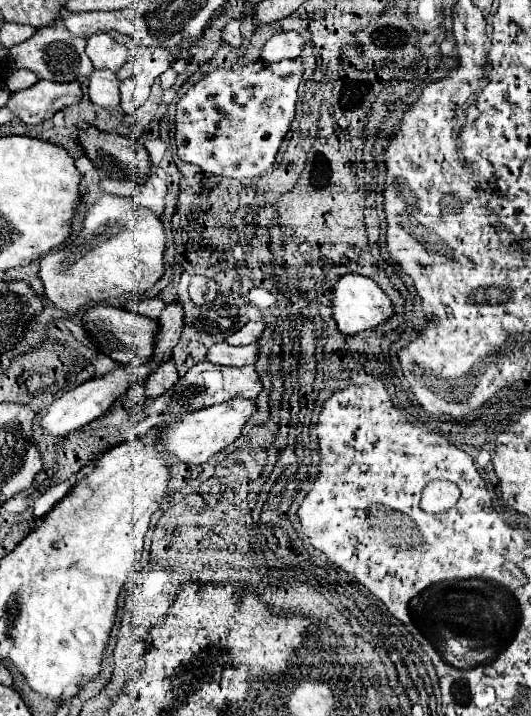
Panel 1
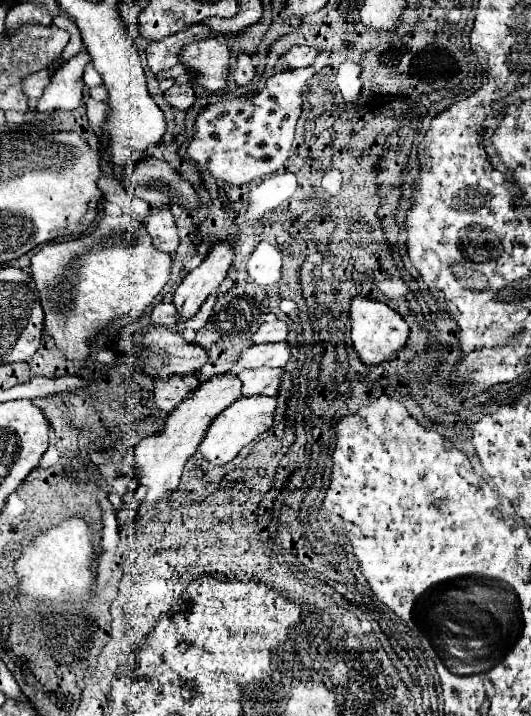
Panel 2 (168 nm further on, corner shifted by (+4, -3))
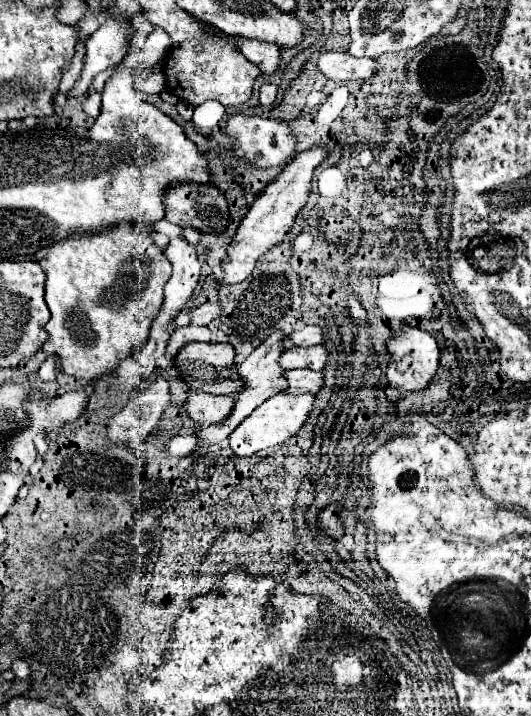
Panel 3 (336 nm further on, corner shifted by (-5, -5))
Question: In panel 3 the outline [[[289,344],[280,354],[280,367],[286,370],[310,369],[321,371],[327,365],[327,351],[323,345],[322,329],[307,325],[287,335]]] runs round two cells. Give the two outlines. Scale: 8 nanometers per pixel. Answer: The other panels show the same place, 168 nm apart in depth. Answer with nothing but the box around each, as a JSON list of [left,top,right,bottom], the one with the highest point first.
[[287,325,325,347],[279,344,327,371]]

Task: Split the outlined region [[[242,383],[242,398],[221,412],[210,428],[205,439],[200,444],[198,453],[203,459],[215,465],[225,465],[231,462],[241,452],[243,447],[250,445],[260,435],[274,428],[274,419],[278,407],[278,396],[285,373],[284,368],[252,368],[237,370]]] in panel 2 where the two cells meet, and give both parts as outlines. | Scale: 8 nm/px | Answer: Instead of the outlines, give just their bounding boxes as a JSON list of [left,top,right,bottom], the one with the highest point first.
[[237,368,284,397],[198,395,278,465]]

